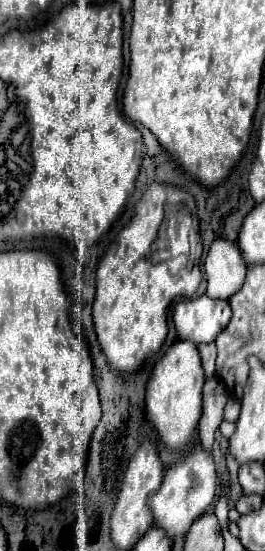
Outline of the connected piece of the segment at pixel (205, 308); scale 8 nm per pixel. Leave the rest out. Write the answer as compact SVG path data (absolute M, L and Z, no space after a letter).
M209 296L181 300L173 310L173 322L179 338L191 340L193 344L215 342L217 334L227 328L229 320L229 302L211 300Z

